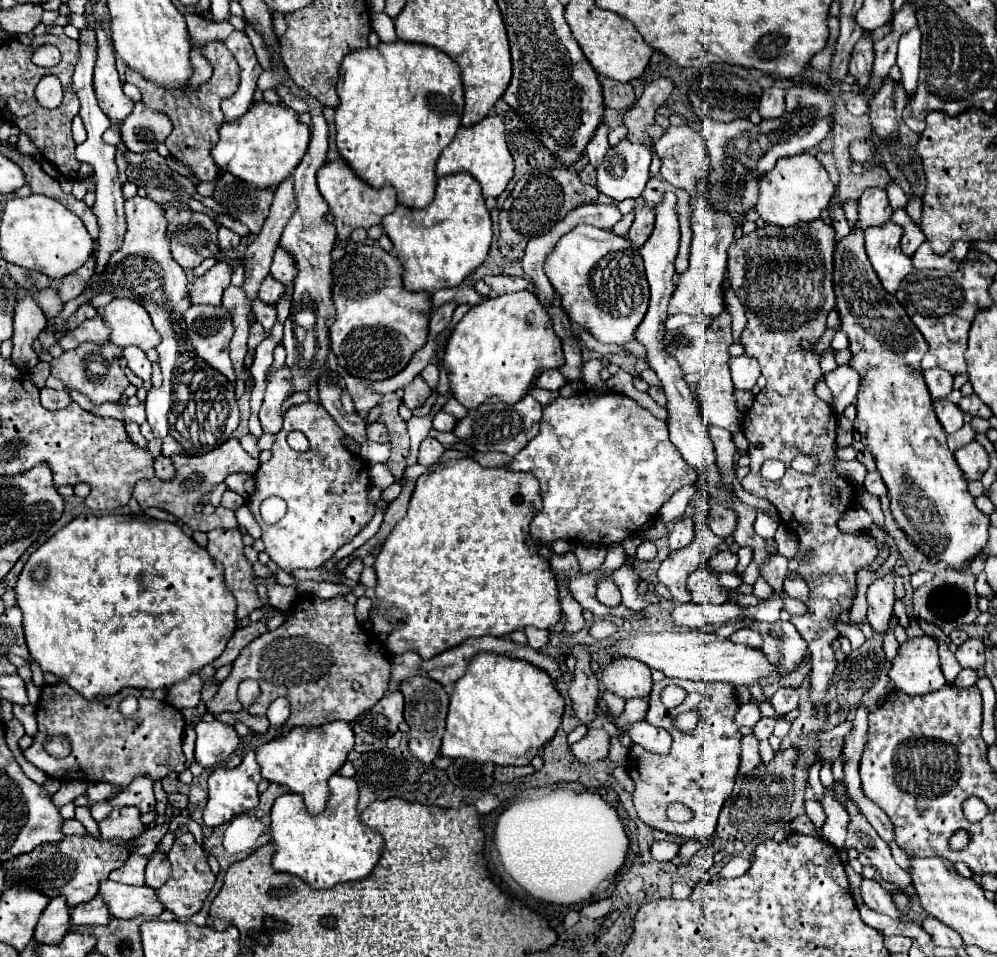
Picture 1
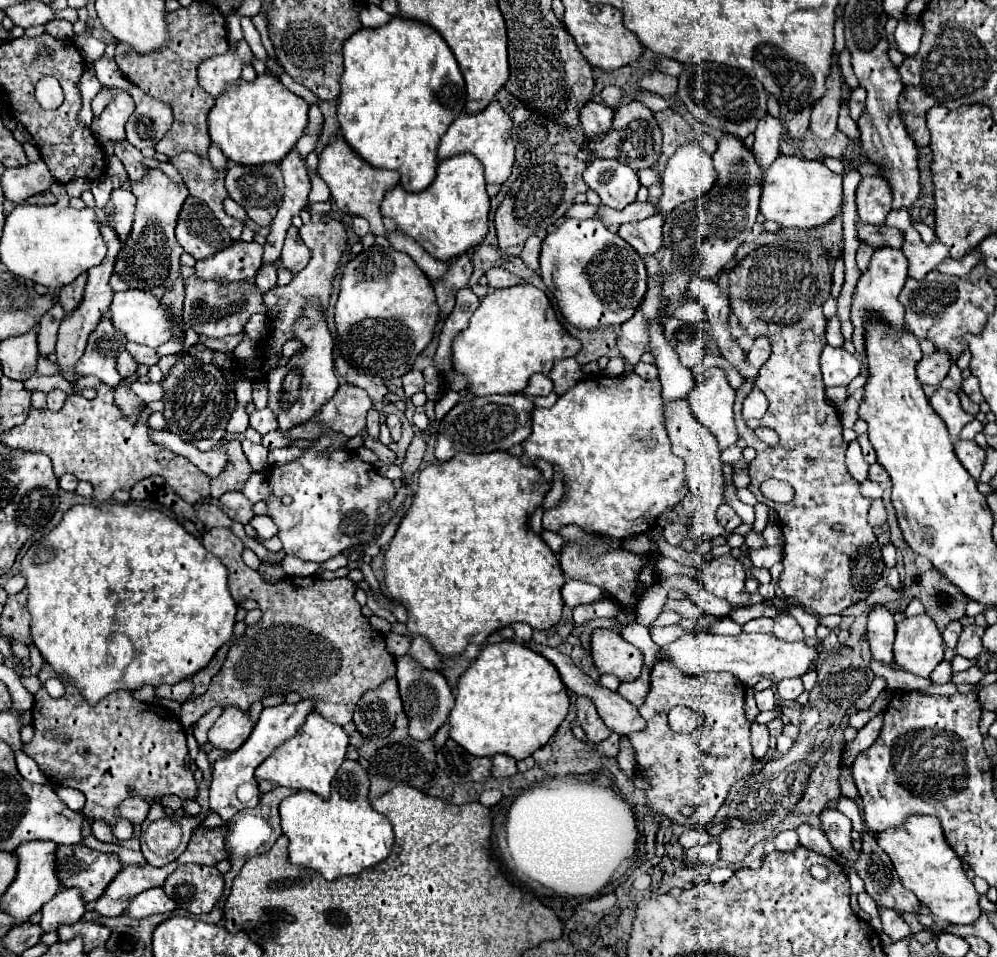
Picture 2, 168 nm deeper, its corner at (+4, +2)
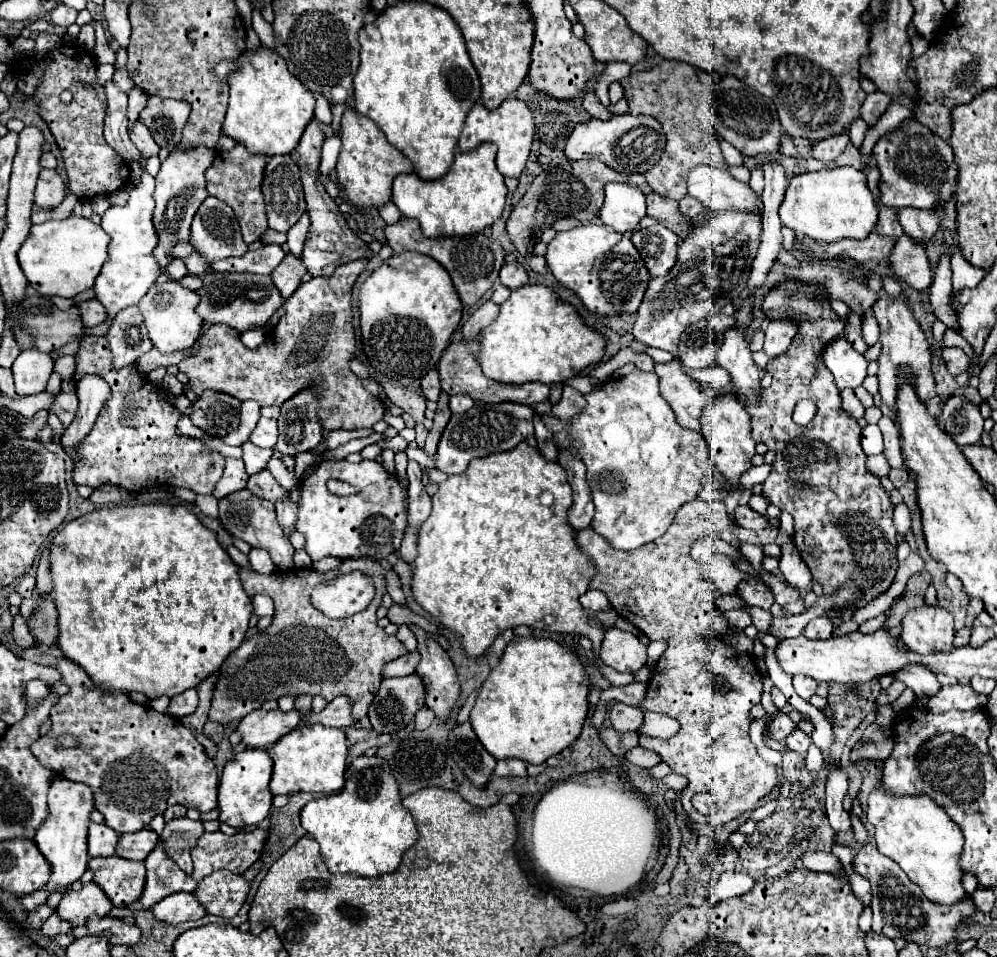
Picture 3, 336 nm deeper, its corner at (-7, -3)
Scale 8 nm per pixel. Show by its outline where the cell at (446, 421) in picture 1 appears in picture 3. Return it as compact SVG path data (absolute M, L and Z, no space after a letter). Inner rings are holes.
M454 395L450 397L450 409L452 413L466 413L470 407L474 405L474 401L466 395Z

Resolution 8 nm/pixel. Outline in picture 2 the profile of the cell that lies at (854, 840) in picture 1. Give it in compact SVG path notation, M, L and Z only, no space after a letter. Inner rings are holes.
M861 834L863 852L857 860L857 872L865 882L865 890L877 902L877 906L887 906L899 912L917 910L919 900L899 884L899 876L889 860L887 852L881 850L873 834Z

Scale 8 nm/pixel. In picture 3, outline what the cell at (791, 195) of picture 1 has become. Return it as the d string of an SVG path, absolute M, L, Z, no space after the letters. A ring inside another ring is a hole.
M834 167L792 177L780 205L780 219L782 225L796 233L796 237L812 237L818 243L834 243L842 239L866 239L878 223L878 209L866 185L864 171L854 167Z

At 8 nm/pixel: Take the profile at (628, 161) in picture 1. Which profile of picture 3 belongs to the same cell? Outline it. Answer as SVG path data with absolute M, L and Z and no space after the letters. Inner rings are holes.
M610 183L606 199L600 209L600 221L618 233L636 231L640 219L646 215L644 193L628 183Z

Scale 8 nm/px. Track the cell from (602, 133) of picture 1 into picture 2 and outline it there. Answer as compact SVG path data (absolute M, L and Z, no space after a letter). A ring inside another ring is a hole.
M587 102L581 108L581 130L589 140L597 134L603 136L609 130L611 122L613 122L613 110L603 102Z

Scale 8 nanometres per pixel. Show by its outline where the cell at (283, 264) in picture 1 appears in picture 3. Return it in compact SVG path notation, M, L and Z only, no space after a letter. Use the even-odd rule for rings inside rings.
M300 169L300 177L302 177L302 185L304 185L308 215L310 215L310 231L308 231L308 239L306 239L304 253L302 253L302 261L308 269L308 273L312 273L314 277L316 275L330 277L336 271L336 267L340 267L340 265L346 265L346 263L358 261L358 259L372 259L374 253L368 249L368 245L358 235L354 235L350 231L338 205L326 193L326 189L320 181L320 173L310 173L308 169Z

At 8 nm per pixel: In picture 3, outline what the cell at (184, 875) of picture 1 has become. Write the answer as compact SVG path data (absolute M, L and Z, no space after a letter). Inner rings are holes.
M216 871L204 877L194 895L206 907L208 913L232 919L242 909L248 891L250 883L242 875L230 871Z

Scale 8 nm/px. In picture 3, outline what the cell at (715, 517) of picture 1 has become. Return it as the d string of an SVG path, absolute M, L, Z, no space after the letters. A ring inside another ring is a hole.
M748 505L736 507L734 521L736 521L736 525L740 525L740 527L744 527L744 529L756 529L756 531L758 531L758 529L764 529L764 527L768 525L768 517L756 513L756 511L750 509Z

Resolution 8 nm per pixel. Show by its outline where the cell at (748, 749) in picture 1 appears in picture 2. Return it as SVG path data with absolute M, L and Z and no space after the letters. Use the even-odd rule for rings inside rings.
M753 724L751 726L751 746L755 760L761 760L769 750L769 730L765 724Z

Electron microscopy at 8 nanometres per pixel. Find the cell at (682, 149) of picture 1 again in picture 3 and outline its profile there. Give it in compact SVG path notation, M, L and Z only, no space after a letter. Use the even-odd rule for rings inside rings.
M698 165L692 169L688 175L688 195L696 197L706 209L712 211L746 211L746 213L762 213L762 199L750 189L748 183L742 183L728 175L722 169L708 167L708 165Z

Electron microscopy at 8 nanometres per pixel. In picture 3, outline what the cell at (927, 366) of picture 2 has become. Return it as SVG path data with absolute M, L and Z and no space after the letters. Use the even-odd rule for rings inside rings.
M944 347L942 349L942 359L946 363L946 369L952 375L958 375L970 367L970 357L960 349L960 347Z

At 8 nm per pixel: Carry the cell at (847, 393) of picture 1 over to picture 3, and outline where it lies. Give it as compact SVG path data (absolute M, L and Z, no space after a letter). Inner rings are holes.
M844 335L832 339L824 351L822 351L822 361L828 367L828 371L834 375L836 385L840 389L856 389L862 385L866 377L866 367L868 361L862 353L858 353Z

